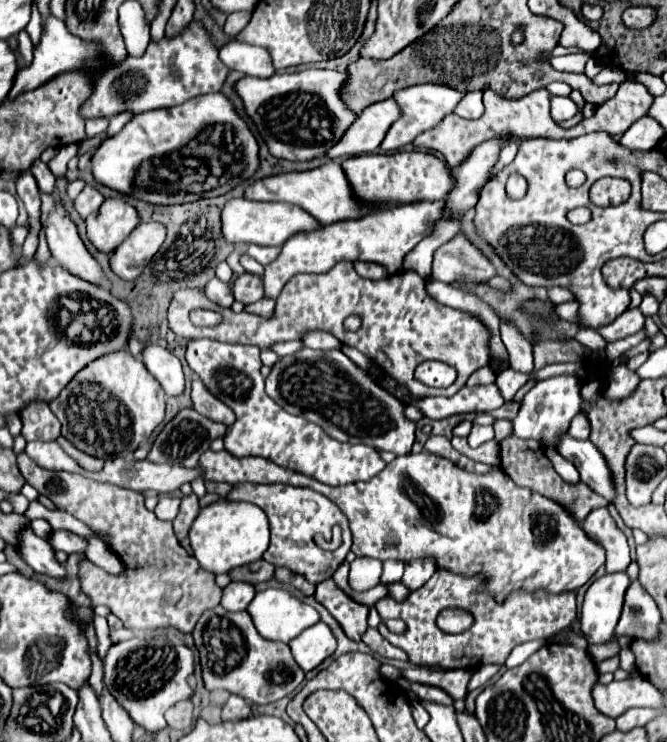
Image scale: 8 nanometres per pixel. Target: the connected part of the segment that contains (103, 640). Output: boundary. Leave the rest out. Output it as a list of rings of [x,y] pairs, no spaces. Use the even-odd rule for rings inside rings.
[[[94,616],[94,626],[96,626],[96,636],[98,636],[98,642],[100,642],[100,654],[98,656],[106,656],[108,648],[112,646],[110,642],[110,636],[108,636],[108,624],[106,624],[106,618],[102,616]]]

